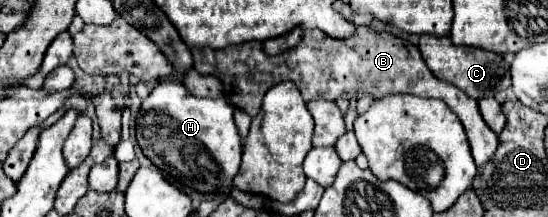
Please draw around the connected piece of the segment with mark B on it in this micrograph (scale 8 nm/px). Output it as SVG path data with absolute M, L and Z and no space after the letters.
M358 27L352 41L338 41L314 29L314 31L304 31L300 45L278 55L268 55L262 43L250 41L250 43L228 45L224 49L218 49L216 61L218 61L216 75L224 83L226 99L234 107L244 109L250 117L254 117L260 111L266 91L276 81L294 81L306 101L312 99L336 101L338 97L358 99L356 95L360 93L370 93L374 99L380 99L390 93L412 93L420 97L442 99L452 111L456 111L456 115L460 117L466 129L476 167L484 167L484 163L492 159L498 147L498 135L484 123L478 109L478 101L468 97L458 87L436 79L432 71L426 67L424 59L420 57L418 47L388 31L376 33L368 27Z

